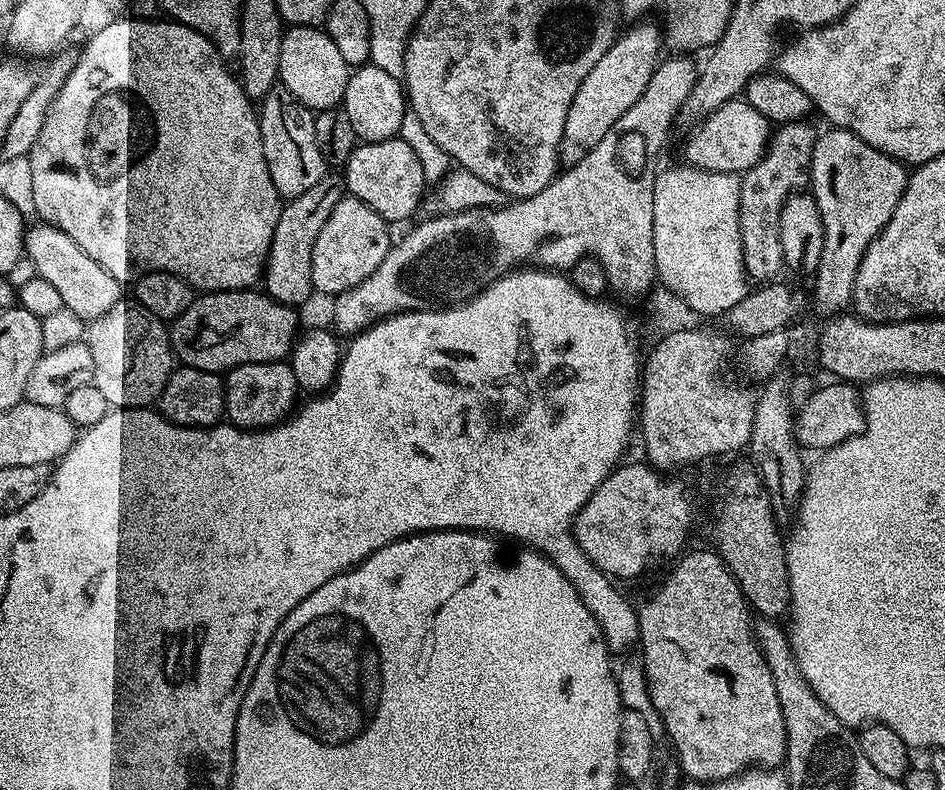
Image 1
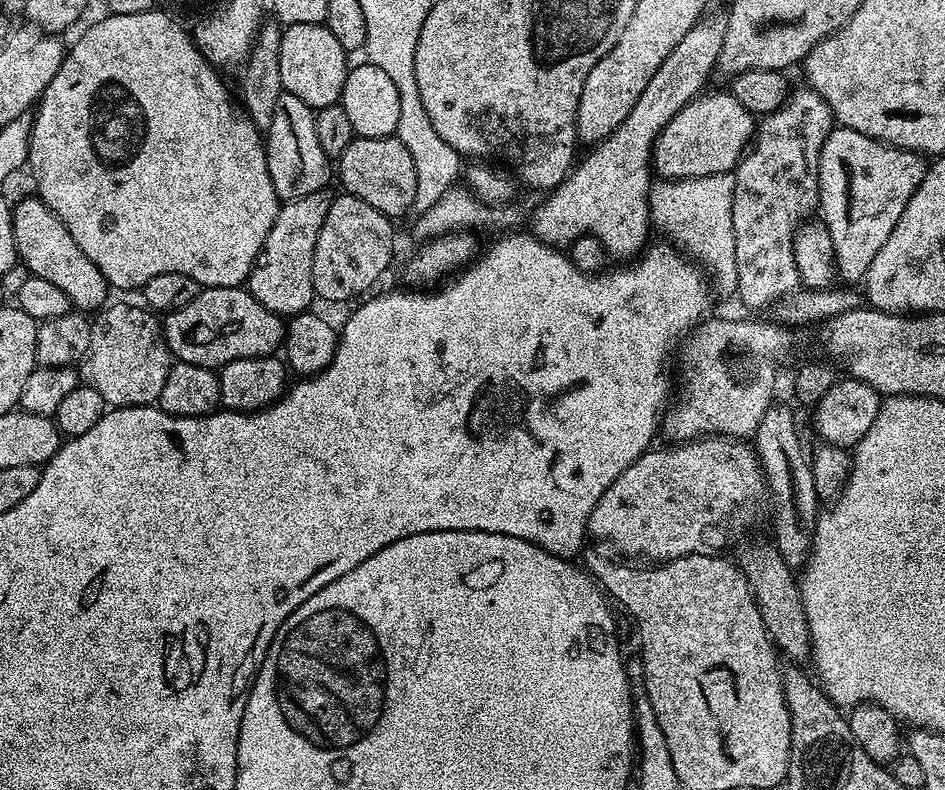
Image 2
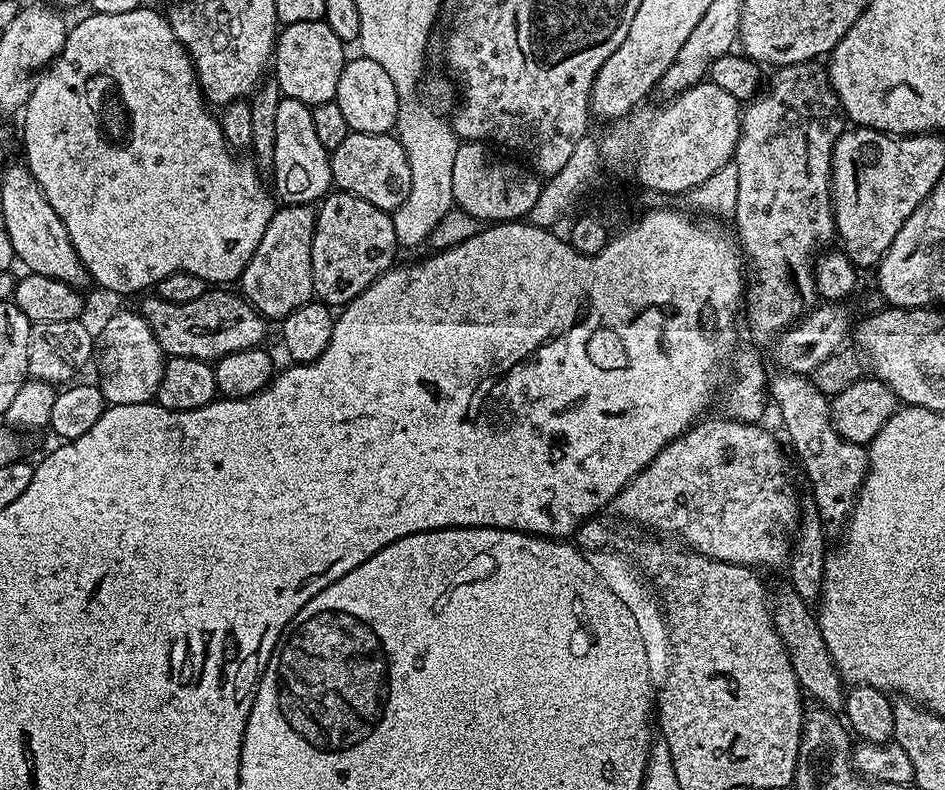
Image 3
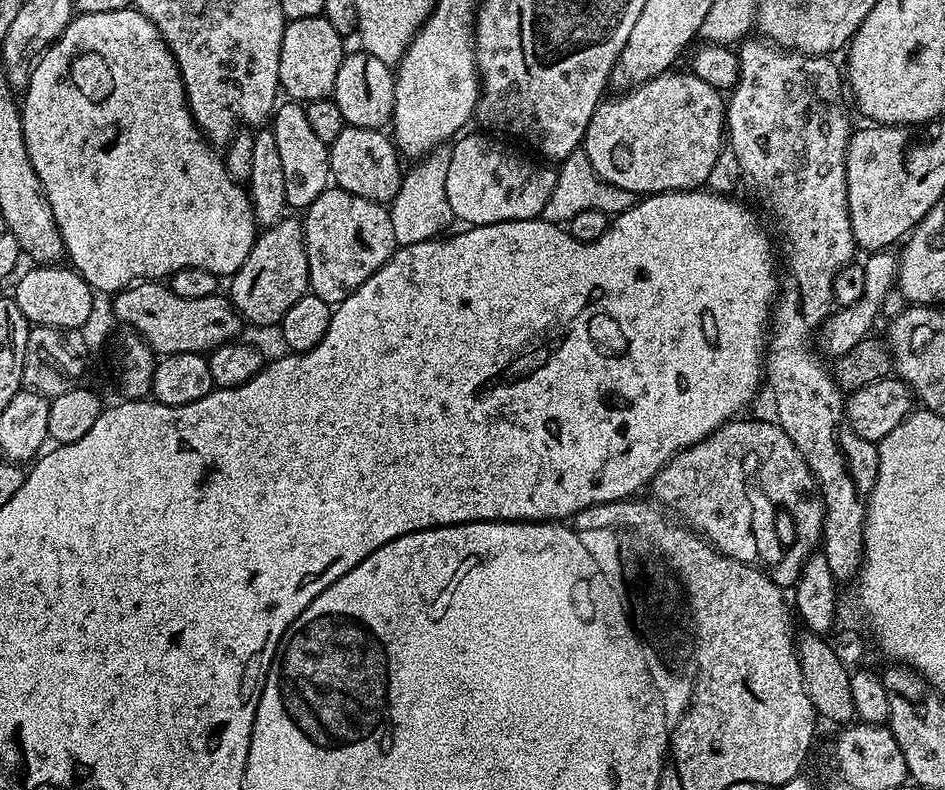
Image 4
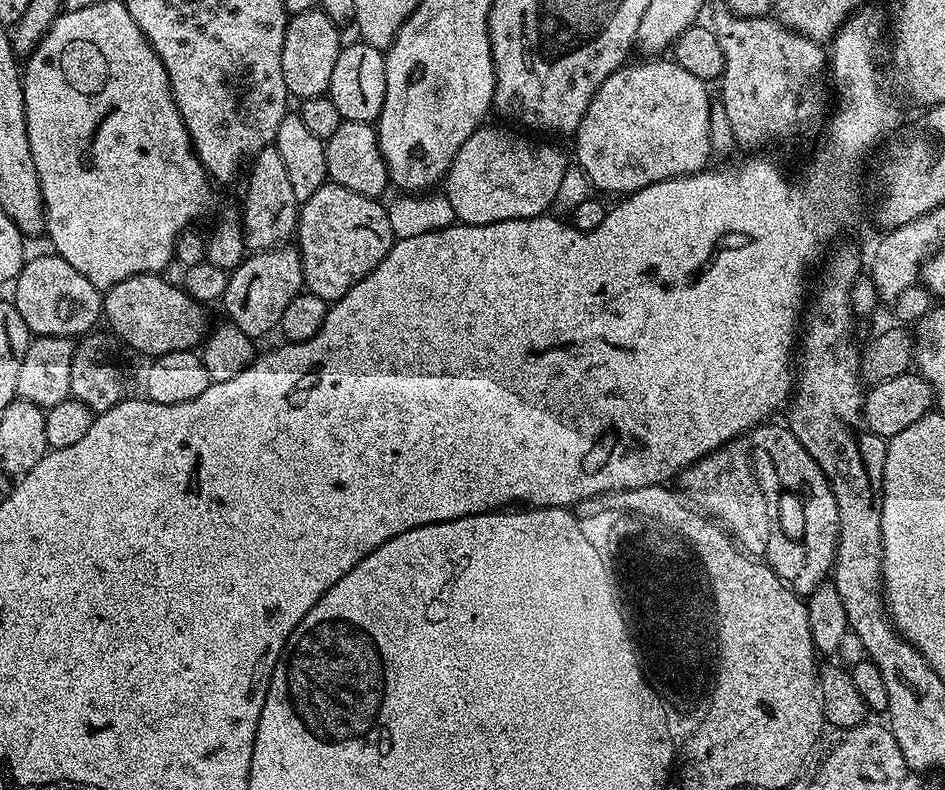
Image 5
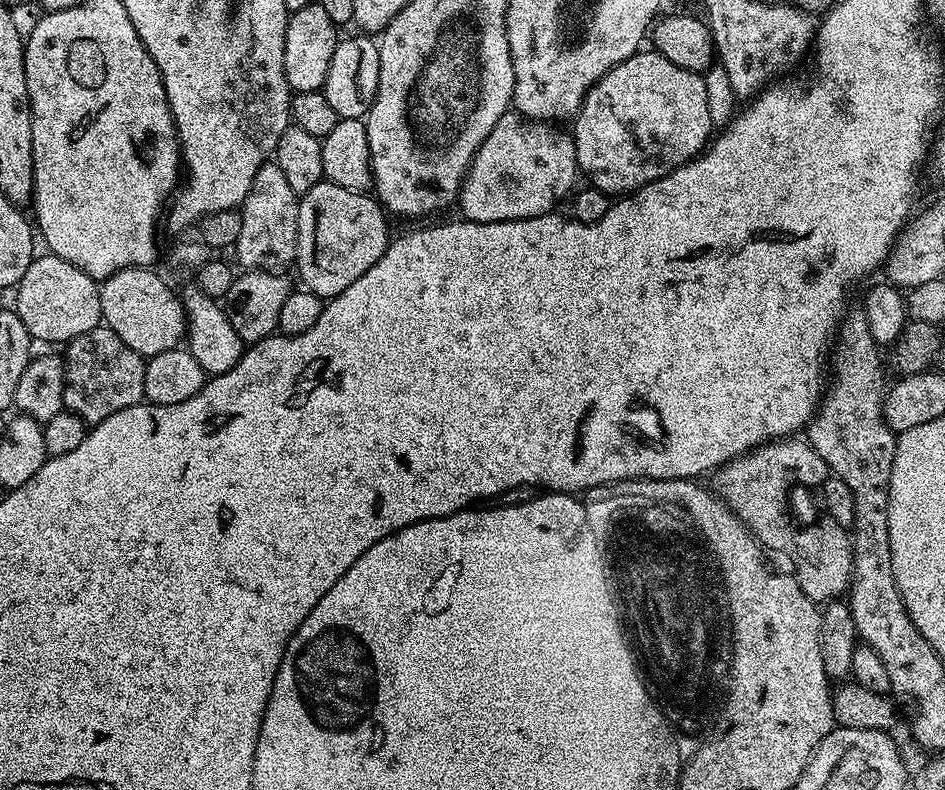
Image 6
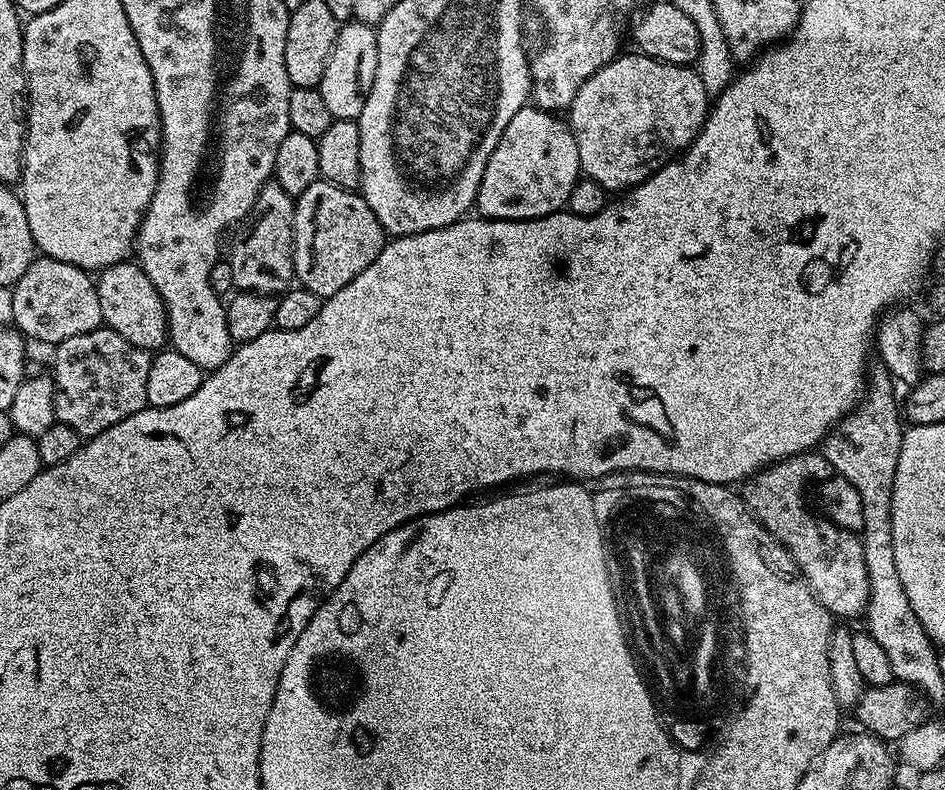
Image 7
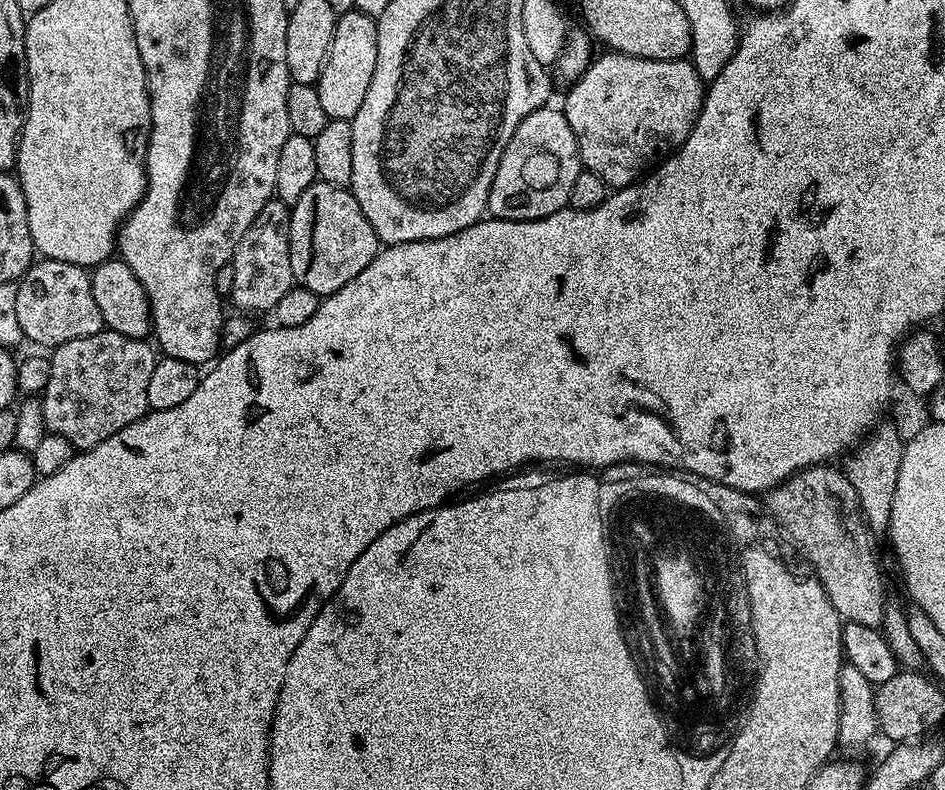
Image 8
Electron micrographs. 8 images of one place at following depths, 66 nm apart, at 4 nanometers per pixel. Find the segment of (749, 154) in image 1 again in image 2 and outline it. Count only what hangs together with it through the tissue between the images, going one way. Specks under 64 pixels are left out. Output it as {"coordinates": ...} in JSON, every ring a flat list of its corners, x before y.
{"coordinates":[[705,91,674,114,674,118,660,131,652,162,657,177,687,182,709,176,720,178,731,173,748,151,754,139,754,116,734,98,731,91]]}

